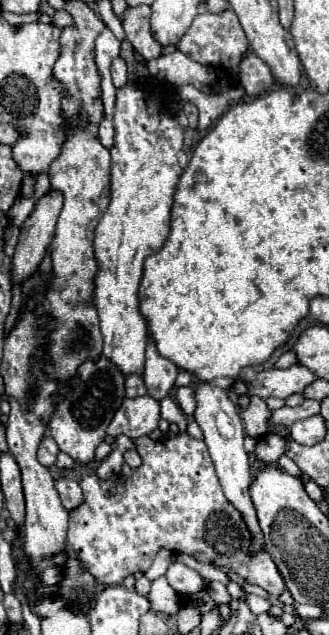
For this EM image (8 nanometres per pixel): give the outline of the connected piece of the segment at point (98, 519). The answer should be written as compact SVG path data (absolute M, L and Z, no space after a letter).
M179 432L171 438L151 440L149 436L137 438L137 452L143 458L143 464L133 470L131 478L119 478L115 482L99 480L95 474L85 476L81 480L85 502L79 510L69 512L69 534L67 544L77 554L79 562L87 568L87 572L99 584L121 584L127 576L127 560L131 556L153 556L153 550L173 550L177 554L189 554L199 562L209 562L215 568L235 572L243 576L249 584L257 584L265 588L271 596L279 596L285 590L285 580L279 574L279 568L271 560L271 556L261 550L259 554L251 556L251 532L241 516L241 512L225 498L221 484L217 480L211 456L203 440L191 438L187 432Z

